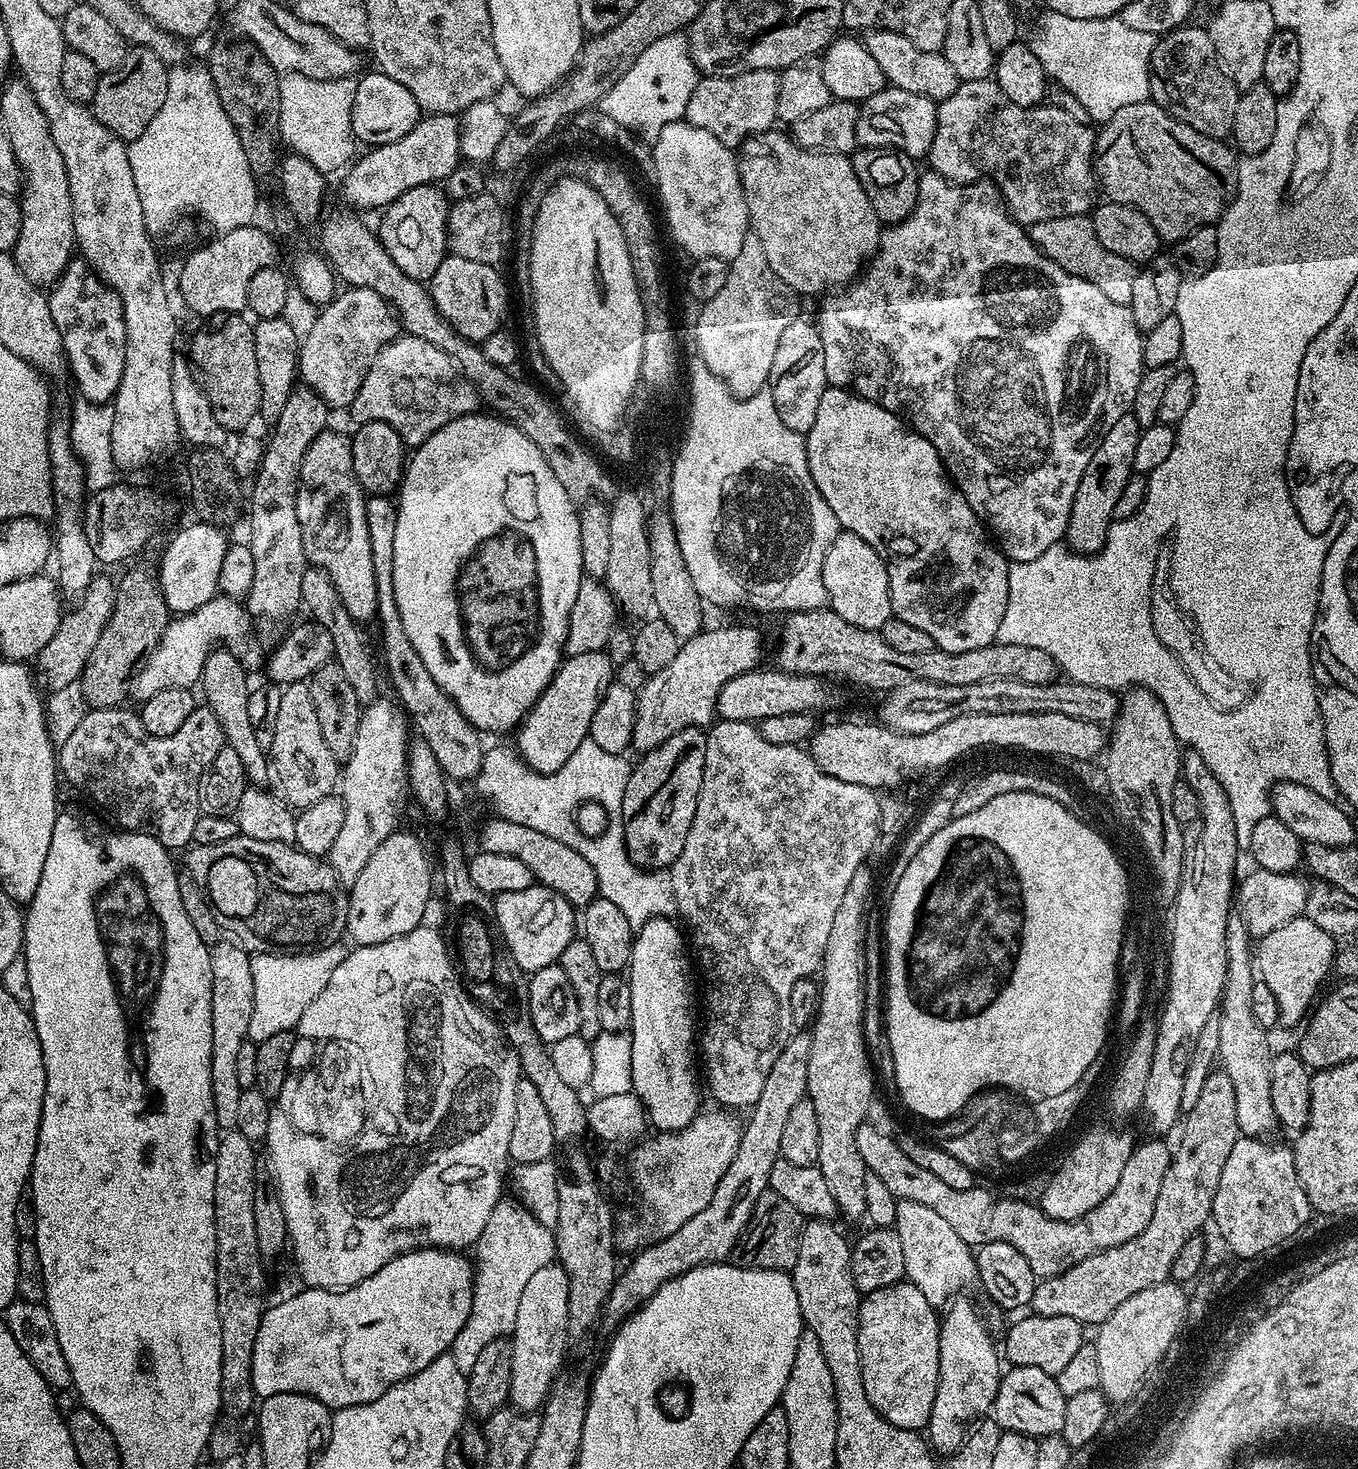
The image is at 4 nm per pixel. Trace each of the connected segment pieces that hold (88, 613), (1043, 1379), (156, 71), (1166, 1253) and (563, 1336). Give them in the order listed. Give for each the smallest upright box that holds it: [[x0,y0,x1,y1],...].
[[34,574,116,693],[991,1366,1068,1438],[90,47,169,142],[1030,1070,1242,1326],[508,1262,570,1413]]

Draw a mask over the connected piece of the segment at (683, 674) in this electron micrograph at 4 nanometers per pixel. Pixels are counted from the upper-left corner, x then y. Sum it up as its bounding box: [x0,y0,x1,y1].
[632,628,760,753]

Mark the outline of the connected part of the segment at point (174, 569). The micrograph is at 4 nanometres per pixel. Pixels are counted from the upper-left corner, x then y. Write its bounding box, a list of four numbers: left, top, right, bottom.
[160,523,229,614]

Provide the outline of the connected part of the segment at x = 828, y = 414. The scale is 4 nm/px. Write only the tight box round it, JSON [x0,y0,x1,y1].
[806,386,1009,652]

